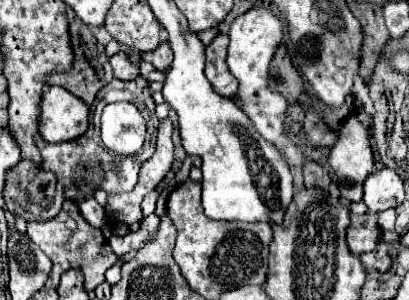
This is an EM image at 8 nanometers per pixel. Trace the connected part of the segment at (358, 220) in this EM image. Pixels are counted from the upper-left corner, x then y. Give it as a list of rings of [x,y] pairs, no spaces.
[[[375,213],[351,215],[351,227],[347,229],[347,245],[353,255],[373,251],[381,239],[381,229]]]

